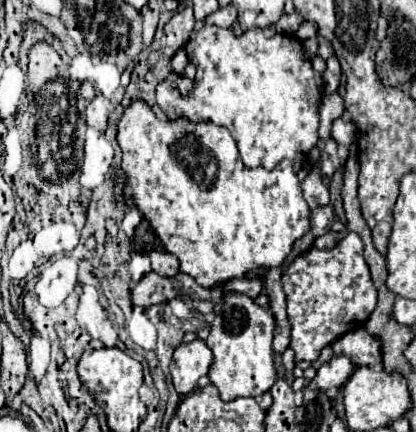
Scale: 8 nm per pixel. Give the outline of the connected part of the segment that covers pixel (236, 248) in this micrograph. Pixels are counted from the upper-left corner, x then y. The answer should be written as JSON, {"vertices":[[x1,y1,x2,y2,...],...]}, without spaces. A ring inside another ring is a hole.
{"vertices":[[135,100,121,118,117,140,123,150,121,166,129,176,125,182,125,198,135,202,151,222,165,250,179,258,181,272,193,276,197,284,205,288,233,278,243,278,259,266,281,266,291,252,293,242,309,230,309,206,291,162,281,160,273,170,243,166,239,150,233,144,229,130,223,126,213,122,191,124,183,118,161,122,145,102],[183,136,195,138,193,148,175,150,175,144]]}

